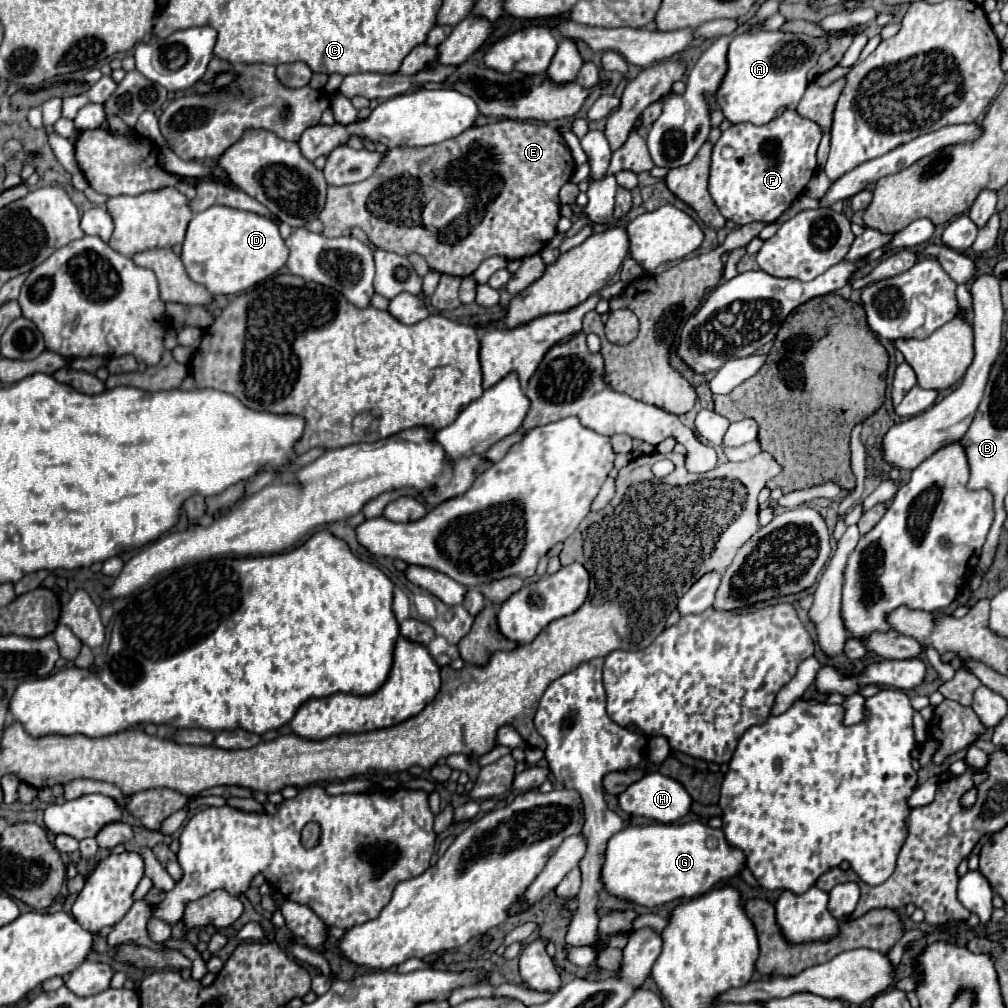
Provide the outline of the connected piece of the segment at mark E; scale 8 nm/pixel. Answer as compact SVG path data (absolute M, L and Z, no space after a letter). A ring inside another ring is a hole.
M499 120L499 122L485 124L485 126L471 126L469 130L461 132L459 136L449 138L449 140L445 140L441 144L435 144L435 146L393 148L393 150L389 150L389 156L385 156L379 162L377 170L367 180L355 182L355 184L347 184L347 186L329 186L327 202L325 202L323 212L319 214L319 220L323 222L323 234L325 236L347 236L347 234L351 234L351 228L361 228L363 232L369 234L369 240L375 246L379 246L381 250L397 252L401 256L417 252L429 262L431 270L437 270L441 274L453 274L453 276L465 278L465 276L471 276L479 268L479 264L483 260L487 260L489 256L503 256L507 260L517 260L517 258L527 258L527 256L537 254L545 246L545 242L549 242L555 236L555 232L557 232L555 226L559 222L559 190L573 176L573 170L575 170L575 160L571 156L571 150L567 146L567 142L563 140L563 136L557 134L551 126L531 124L531 122L517 122L517 120ZM455 170L457 172L465 172L465 174L455 178L455 176L449 174L449 172L455 172ZM481 178L485 178L491 186L489 188L481 186ZM473 208L475 208L475 220L459 220L463 214L467 214Z

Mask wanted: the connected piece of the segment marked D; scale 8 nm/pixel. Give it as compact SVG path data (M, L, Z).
M211 206L197 212L189 222L181 262L193 282L203 284L213 296L237 294L277 272L287 262L289 250L279 234L277 222L253 212L227 206Z

